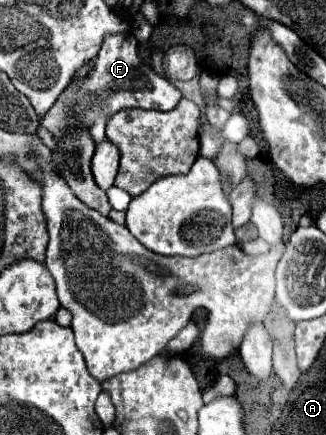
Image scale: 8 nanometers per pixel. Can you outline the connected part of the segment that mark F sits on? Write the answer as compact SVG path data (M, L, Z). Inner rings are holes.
M110 34L104 38L94 70L84 82L72 82L66 92L56 100L56 106L44 116L40 128L46 128L52 136L64 126L72 126L74 118L80 118L80 126L92 126L102 114L116 114L122 108L148 108L148 110L172 110L182 98L182 92L164 76L158 76L146 62L138 58L138 42L132 34Z

